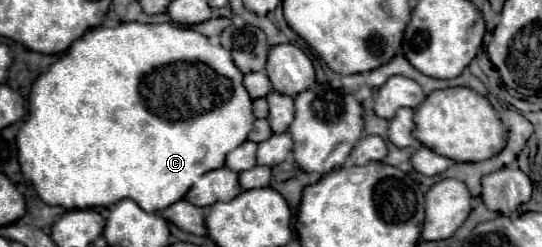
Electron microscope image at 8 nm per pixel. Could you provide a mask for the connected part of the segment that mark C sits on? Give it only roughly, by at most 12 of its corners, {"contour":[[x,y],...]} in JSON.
{"contour":[[92,28],[16,146],[50,206],[146,212],[254,124],[192,28]]}

